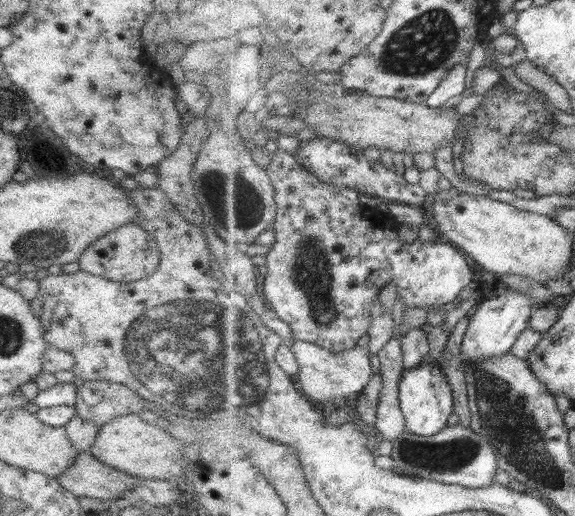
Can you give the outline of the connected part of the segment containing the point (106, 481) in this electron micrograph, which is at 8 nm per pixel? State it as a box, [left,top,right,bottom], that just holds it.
[56,451,141,500]

